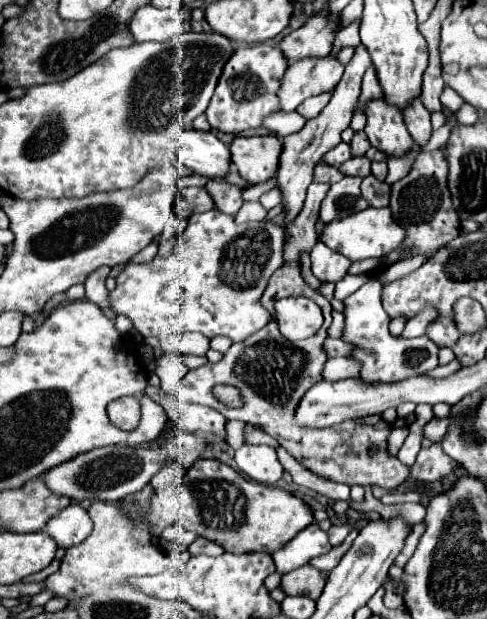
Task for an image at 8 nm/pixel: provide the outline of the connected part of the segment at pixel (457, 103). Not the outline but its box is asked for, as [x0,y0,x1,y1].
[441,88,465,112]

